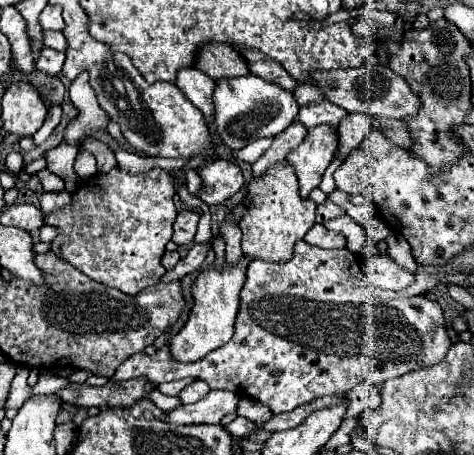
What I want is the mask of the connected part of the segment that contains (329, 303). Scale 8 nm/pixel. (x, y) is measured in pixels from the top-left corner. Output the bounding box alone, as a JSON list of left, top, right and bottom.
[114,240,450,414]

